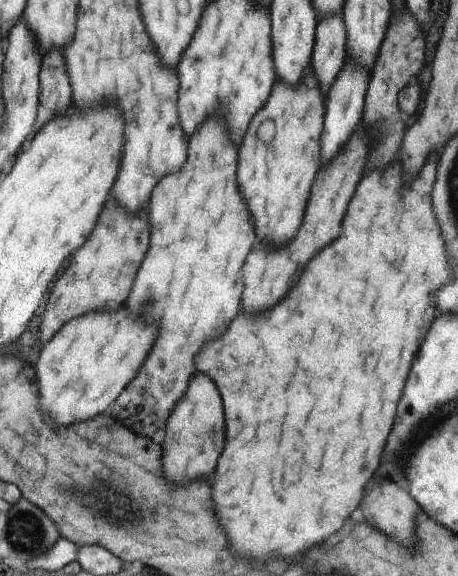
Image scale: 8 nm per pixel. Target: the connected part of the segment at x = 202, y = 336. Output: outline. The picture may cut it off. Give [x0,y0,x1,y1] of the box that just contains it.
[116,117,256,434]

